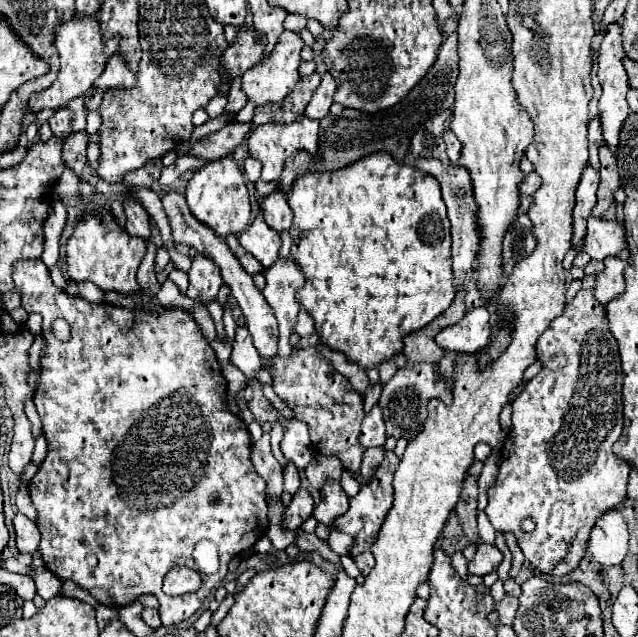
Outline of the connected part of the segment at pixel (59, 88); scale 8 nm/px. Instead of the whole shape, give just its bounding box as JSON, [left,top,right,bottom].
[27,16,121,112]

